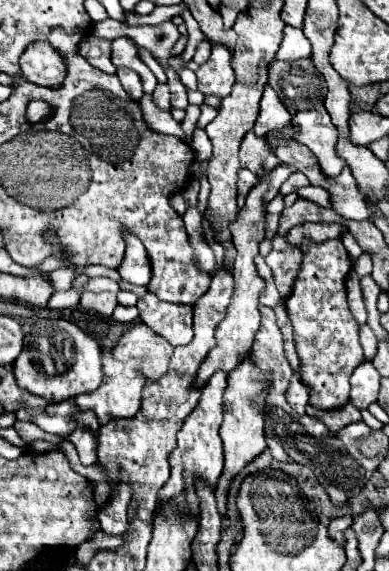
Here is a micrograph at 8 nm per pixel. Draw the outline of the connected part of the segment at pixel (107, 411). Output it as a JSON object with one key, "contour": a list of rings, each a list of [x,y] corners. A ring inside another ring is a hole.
{"contour":[[[110,353],[102,357],[102,365],[104,365],[104,379],[102,379],[102,385],[88,393],[88,395],[78,395],[76,397],[76,405],[80,411],[94,411],[100,425],[106,425],[108,421],[114,421],[114,419],[130,419],[132,415],[136,415],[136,411],[140,409],[140,401],[142,401],[142,387],[146,383],[144,375],[140,375],[136,369],[140,365],[140,361],[136,359],[130,359],[126,363],[114,359]]]}

